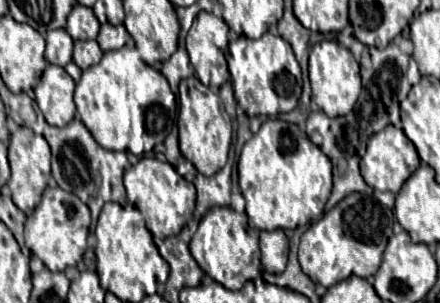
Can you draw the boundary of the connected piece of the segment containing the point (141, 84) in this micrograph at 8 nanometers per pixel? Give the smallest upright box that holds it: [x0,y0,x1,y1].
[74,47,176,157]

